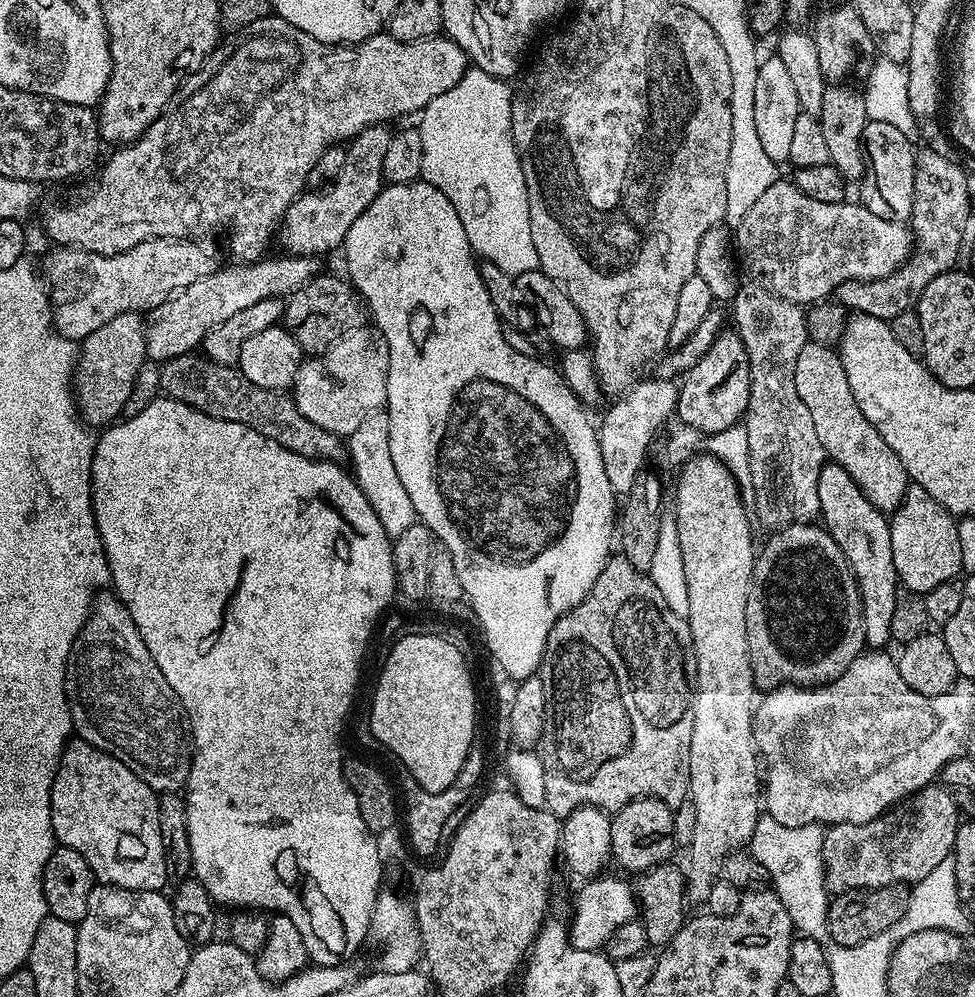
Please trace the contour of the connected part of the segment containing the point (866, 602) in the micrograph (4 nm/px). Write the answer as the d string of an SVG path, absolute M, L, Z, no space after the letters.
M828 462L818 474L819 519L822 526L838 542L838 550L846 558L860 591L864 643L869 649L887 649L892 640L890 622L893 621L895 592L898 587L894 570L894 549L890 546L889 517L878 511L858 490L854 478L842 466Z

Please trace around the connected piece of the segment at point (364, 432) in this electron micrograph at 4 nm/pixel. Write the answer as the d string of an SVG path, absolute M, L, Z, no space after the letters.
M381 410L364 419L358 430L346 437L346 454L351 460L350 471L356 477L356 484L366 494L366 502L374 506L374 514L378 514L378 522L382 522L382 530L395 537L402 534L411 524L417 523L414 502L410 502L402 481L398 479L398 470L394 470L394 458L390 458L390 418L387 411Z

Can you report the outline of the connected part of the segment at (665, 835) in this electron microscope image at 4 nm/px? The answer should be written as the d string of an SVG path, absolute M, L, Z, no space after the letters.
M642 798L615 809L610 826L611 859L628 872L639 874L649 868L671 861L672 851L677 851L674 834L673 809L654 798Z

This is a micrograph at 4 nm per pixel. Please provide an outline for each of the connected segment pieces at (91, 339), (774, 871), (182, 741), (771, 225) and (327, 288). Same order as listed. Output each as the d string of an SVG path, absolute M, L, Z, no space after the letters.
M139 312L118 314L106 326L98 326L79 345L74 373L74 399L81 420L100 430L121 419L126 398L134 390L134 378L148 355L144 337L144 320Z
M767 814L761 815L754 826L750 841L750 855L764 867L771 887L778 894L786 914L790 914L793 929L801 936L809 936L821 942L828 940L828 905L830 893L824 887L824 863L822 842L825 829L819 824L806 826L782 826Z
M111 595L103 596L93 603L88 621L82 626L68 659L64 692L68 696L75 735L130 766L130 770L157 794L180 792L187 785L192 765L192 741L184 708L174 690L170 690L170 682L162 678L158 662L150 658L150 650L146 650L146 642L142 642L138 626L134 626L134 618L130 618L126 606Z
M777 179L734 230L741 269L751 281L802 306L827 299L842 282L890 275L911 256L911 231L905 223L890 222L855 203L819 202L798 190L793 181Z
M323 274L313 277L298 291L287 297L282 317L283 325L298 342L301 351L308 356L324 353L346 333L365 327L367 320L367 304L351 283L343 277L340 279Z

